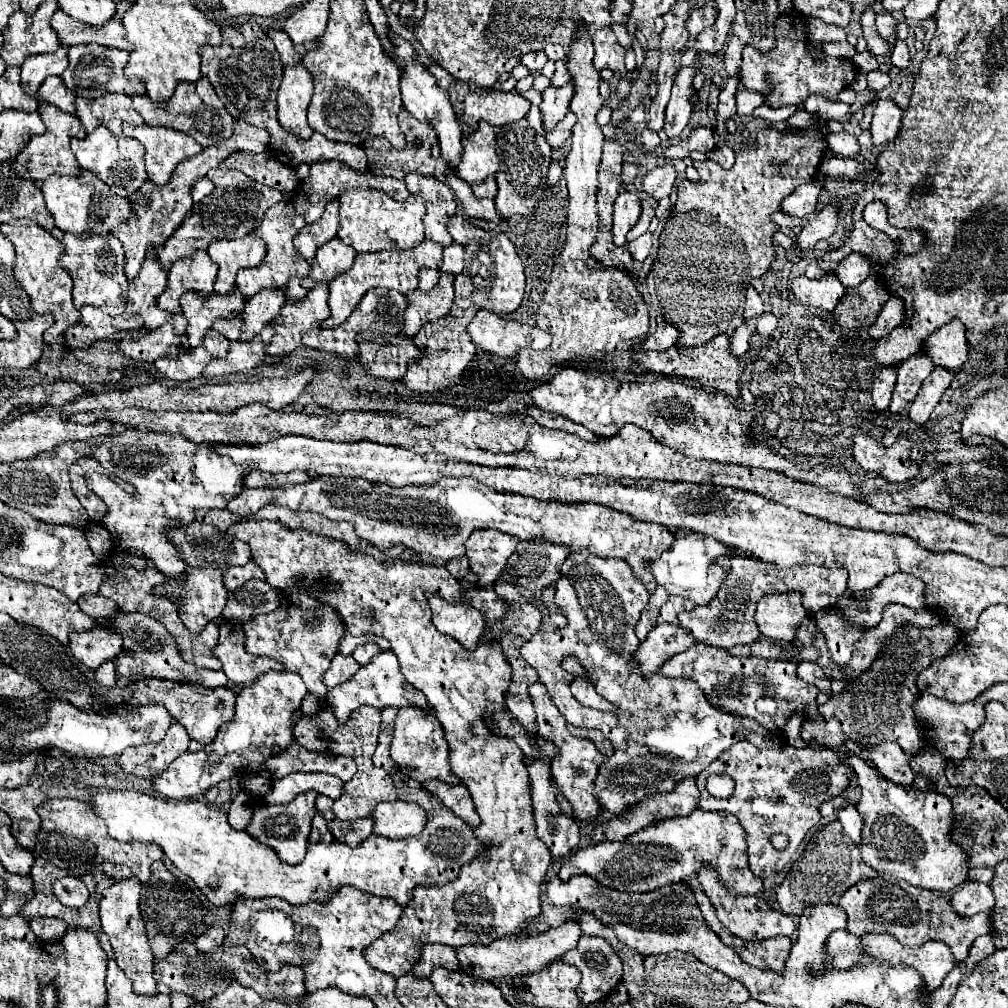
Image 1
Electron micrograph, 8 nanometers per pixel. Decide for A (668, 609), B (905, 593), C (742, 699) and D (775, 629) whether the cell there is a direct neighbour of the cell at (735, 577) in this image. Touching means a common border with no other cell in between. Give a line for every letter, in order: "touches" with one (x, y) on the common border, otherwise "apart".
A: touches (683, 611)
B: touches (838, 598)
C: touches (712, 646)
D: touches (777, 593)

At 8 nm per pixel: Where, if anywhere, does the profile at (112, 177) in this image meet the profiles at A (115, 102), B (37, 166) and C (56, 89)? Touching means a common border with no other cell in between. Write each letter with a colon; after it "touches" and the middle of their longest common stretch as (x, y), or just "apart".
A: touches (108, 129)
B: touches (73, 151)
C: apart

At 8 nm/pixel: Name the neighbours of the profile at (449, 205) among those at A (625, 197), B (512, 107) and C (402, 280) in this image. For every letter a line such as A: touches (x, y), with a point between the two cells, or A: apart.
A: apart
B: apart
C: touches (433, 241)

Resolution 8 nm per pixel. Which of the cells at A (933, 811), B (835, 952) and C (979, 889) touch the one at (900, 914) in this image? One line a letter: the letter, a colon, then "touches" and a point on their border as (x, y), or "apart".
A: touches (905, 880)
B: touches (852, 932)
C: touches (962, 914)

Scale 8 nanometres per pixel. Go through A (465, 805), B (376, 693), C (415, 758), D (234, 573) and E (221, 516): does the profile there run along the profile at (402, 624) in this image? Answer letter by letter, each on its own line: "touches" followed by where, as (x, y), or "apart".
A: touches (474, 803)
B: touches (407, 679)
C: touches (447, 745)
D: touches (259, 568)
E: touches (232, 524)

